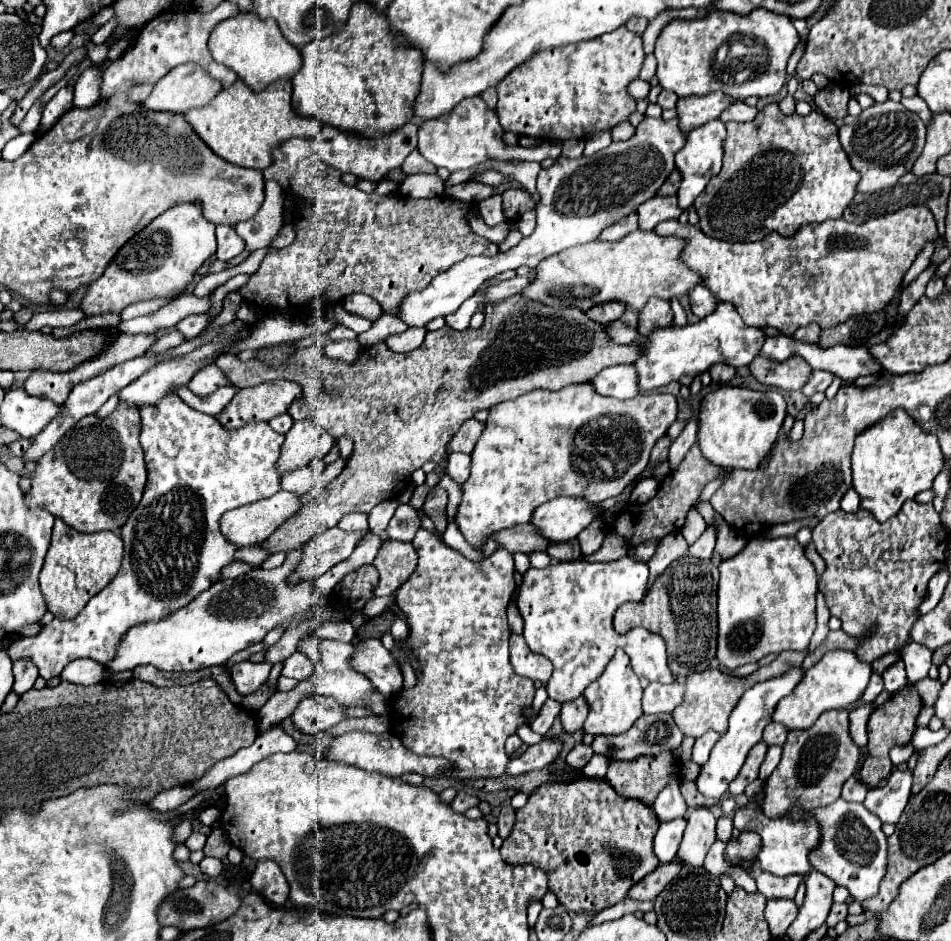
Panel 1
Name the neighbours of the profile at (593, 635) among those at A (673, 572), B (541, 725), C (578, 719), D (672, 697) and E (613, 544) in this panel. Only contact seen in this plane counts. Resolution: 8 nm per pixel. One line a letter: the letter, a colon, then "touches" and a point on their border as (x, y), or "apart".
A: touches (645, 629)
B: touches (555, 700)
C: touches (572, 699)
D: touches (663, 683)
E: touches (603, 560)

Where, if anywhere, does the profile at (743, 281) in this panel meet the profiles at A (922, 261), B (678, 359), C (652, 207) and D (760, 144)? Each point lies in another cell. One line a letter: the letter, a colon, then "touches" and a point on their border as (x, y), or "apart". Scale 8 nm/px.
A: touches (913, 261)
B: touches (739, 314)
C: touches (664, 220)
D: touches (767, 234)

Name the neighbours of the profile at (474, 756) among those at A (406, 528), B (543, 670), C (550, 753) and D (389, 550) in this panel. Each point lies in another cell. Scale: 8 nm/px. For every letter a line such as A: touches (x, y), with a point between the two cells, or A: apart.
A: touches (414, 534)
B: touches (511, 662)
C: touches (505, 766)
D: touches (413, 570)

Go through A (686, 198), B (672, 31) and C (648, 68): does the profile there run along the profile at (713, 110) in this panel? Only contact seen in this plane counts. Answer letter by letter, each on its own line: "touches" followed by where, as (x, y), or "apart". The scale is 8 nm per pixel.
A: touches (701, 125)
B: touches (708, 93)
C: apart

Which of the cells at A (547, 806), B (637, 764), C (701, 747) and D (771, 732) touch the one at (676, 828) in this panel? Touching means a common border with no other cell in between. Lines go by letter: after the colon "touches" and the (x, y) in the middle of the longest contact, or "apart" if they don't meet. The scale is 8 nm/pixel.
A: touches (652, 844)
B: apart
C: apart
D: apart

